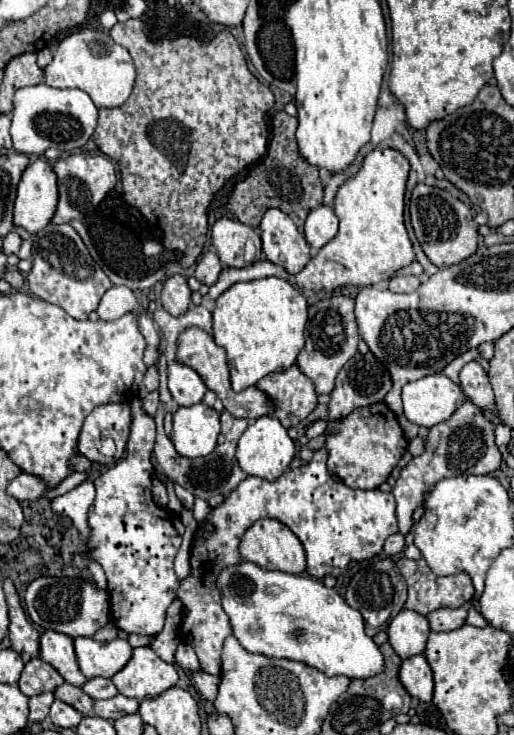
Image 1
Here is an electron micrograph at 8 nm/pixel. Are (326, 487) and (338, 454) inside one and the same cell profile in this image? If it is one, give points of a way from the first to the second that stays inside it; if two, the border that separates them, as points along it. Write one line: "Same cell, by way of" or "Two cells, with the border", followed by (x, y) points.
Two cells, with the border (324, 448), (327, 450), (328, 453), (327, 469), (330, 471), (330, 474), (333, 475)

